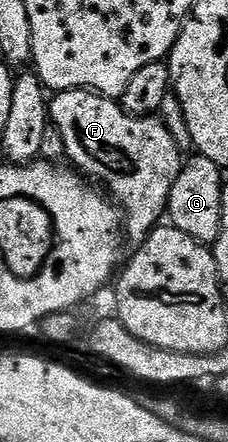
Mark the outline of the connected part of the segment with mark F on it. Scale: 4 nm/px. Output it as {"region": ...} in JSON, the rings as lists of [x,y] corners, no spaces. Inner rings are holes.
{"region":[[[67,89],[53,94],[50,101],[50,123],[64,137],[69,164],[74,164],[71,166],[83,178],[91,182],[99,181],[94,182],[99,186],[106,185],[105,192],[124,214],[125,236],[129,240],[131,237],[134,243],[145,241],[147,233],[167,216],[172,183],[176,183],[184,164],[184,154],[176,147],[176,139],[172,139],[172,131],[168,131],[161,116],[134,117],[113,97],[104,97],[89,89]]]}

